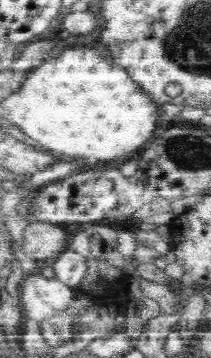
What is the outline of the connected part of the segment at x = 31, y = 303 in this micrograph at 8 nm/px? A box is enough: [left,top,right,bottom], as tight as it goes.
[20,273,77,323]

